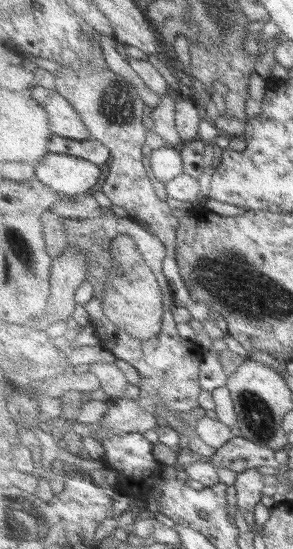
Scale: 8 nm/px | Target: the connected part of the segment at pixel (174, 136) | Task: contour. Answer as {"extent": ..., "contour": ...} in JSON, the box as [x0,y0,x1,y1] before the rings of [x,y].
{"extent":[153,95,186,149],"contour":[[[168,95],[163,97],[163,104],[153,112],[154,130],[162,137],[165,145],[174,149],[182,148],[186,142],[177,128],[177,101]]]}

